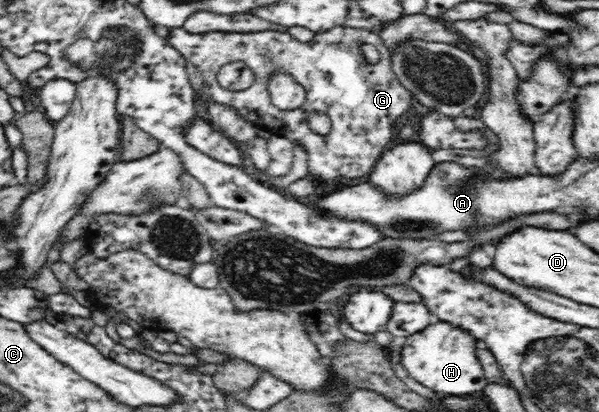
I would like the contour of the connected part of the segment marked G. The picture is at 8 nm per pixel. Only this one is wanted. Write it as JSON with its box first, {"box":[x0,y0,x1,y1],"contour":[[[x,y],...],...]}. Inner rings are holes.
{"box":[167,26,413,179],"contour":[[[336,26],[326,31],[315,33],[308,43],[294,39],[290,33],[276,30],[262,30],[250,33],[228,33],[213,31],[208,33],[188,33],[183,27],[169,28],[167,42],[177,49],[186,60],[188,79],[200,98],[206,102],[228,106],[260,131],[270,131],[272,136],[290,139],[296,145],[302,145],[308,154],[309,173],[320,179],[334,177],[364,177],[372,172],[374,165],[380,160],[382,151],[394,137],[394,123],[410,109],[413,96],[396,77],[391,66],[391,53],[379,34],[362,28]],[[370,43],[380,53],[377,63],[370,64],[364,58],[360,45]],[[241,61],[253,71],[253,84],[245,90],[225,90],[217,80],[220,67],[228,63]],[[274,73],[287,73],[306,90],[306,102],[294,111],[281,111],[272,104],[268,92],[268,77]],[[310,113],[324,113],[330,117],[332,131],[328,135],[313,133],[309,125]]]}

